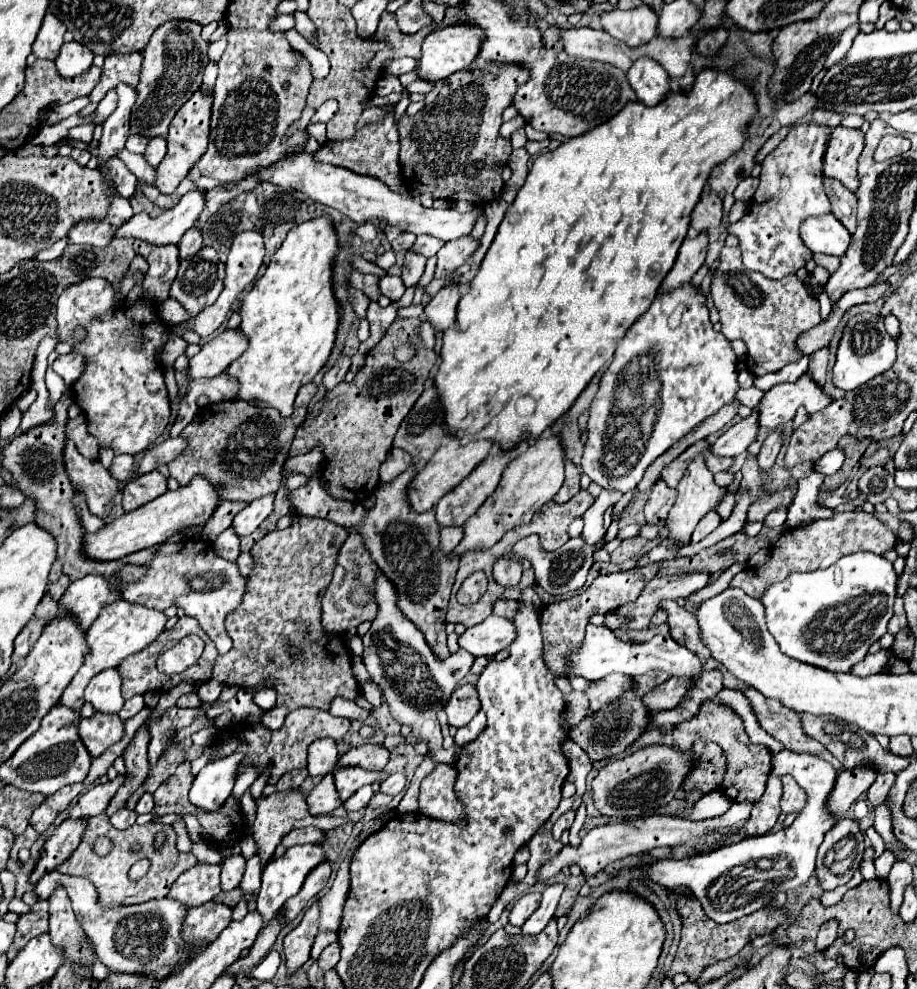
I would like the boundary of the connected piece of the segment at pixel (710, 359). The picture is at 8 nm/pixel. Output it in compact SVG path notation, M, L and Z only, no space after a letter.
M685 284L683 288L657 296L651 308L635 322L635 328L621 340L609 370L601 378L601 388L589 408L589 436L581 470L603 488L633 490L657 456L689 434L697 424L719 412L719 408L733 404L737 390L737 356L731 342L713 330L705 298L697 288Z

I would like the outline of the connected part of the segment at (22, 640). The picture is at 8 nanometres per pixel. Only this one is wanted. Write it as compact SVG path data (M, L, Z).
M23 628L21 634L15 640L15 658L23 660L31 650L31 642L29 642L29 628Z

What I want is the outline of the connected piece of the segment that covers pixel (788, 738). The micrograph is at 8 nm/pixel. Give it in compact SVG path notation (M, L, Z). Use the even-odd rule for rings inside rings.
M743 688L743 692L747 692L747 698L751 700L751 706L759 716L759 724L763 724L763 730L767 730L775 740L783 742L787 750L813 756L821 756L825 752L823 744L803 732L797 712L785 708L779 704L779 700L767 700L755 688Z

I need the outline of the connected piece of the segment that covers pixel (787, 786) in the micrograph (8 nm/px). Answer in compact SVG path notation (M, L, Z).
M783 776L783 798L781 798L781 810L783 814L801 812L807 804L805 790L795 782L793 776Z

